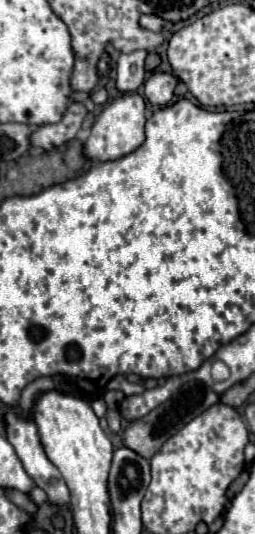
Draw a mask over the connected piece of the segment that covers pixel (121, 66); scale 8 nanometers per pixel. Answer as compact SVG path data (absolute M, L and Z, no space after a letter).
M135 50L129 54L121 54L117 61L117 78L115 78L115 86L119 92L127 94L127 92L135 92L135 84L143 84L145 82L145 50Z

